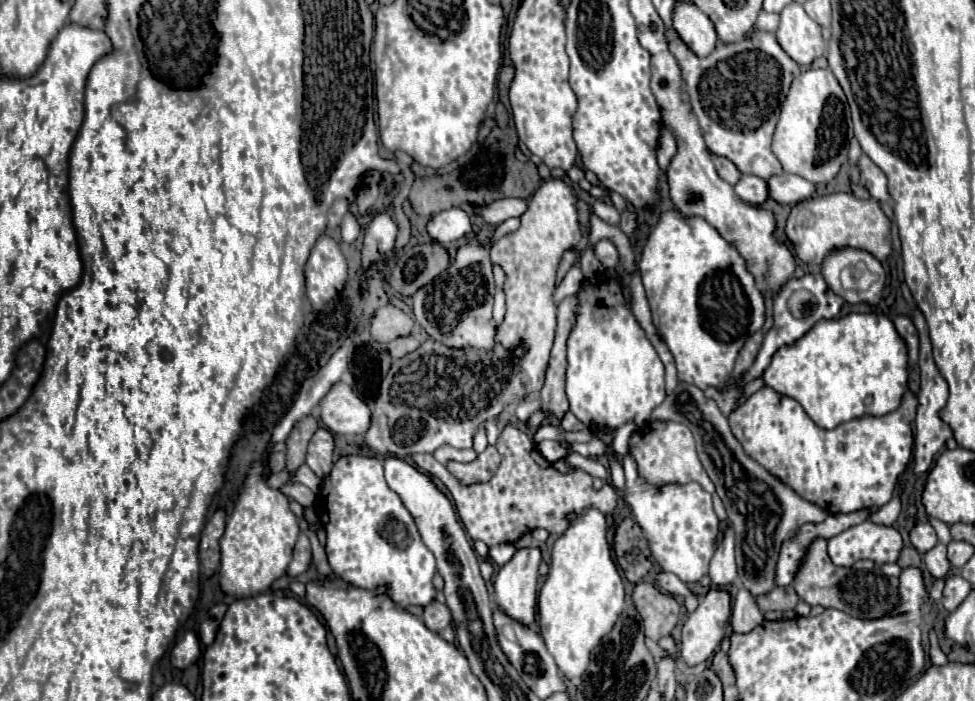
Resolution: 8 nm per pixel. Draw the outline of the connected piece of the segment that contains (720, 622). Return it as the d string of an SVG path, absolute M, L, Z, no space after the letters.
M710 588L698 608L688 614L682 626L680 656L686 664L706 662L724 638L730 620L730 594L724 588Z

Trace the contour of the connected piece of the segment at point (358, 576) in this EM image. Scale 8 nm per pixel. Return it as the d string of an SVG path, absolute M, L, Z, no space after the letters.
M352 454L336 460L332 472L322 480L314 508L326 530L324 550L328 556L328 564L338 578L346 580L350 586L364 590L376 590L384 586L386 594L398 608L426 606L434 600L436 590L432 586L432 576L436 574L436 560L432 552L428 552L428 548L422 544L414 518L404 508L400 496L396 496L396 492L388 488L382 462L378 458Z

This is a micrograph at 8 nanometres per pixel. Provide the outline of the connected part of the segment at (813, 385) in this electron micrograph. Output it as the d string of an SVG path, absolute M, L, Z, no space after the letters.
M852 312L822 320L796 344L780 348L762 378L776 392L798 400L820 428L830 430L852 418L884 416L900 406L908 388L908 348L888 316Z

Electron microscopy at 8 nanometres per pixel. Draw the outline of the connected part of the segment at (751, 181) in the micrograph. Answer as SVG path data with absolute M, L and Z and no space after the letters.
M742 174L742 178L734 186L734 192L744 202L750 202L750 204L756 204L756 206L760 206L768 200L768 188L764 188L764 180L758 178L758 176Z

